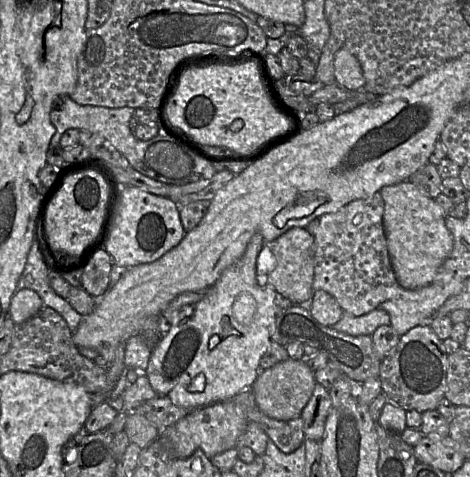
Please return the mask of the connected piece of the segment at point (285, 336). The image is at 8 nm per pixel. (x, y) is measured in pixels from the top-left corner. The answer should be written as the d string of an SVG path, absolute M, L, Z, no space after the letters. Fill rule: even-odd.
M292 305L278 314L272 325L270 337L272 342L283 346L302 343L317 348L326 355L329 366L339 369L354 384L360 384L371 377L379 377L381 360L374 352L371 336L352 336L334 327L324 326L310 314L305 305Z

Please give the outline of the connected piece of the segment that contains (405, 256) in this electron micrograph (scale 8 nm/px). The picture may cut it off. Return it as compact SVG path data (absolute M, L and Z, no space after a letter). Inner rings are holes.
M409 181L383 187L383 226L392 269L400 287L415 290L431 284L453 248L441 207Z

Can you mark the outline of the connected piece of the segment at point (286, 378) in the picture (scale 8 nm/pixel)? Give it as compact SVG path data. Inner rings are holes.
M288 359L272 368L260 370L252 385L252 392L259 409L268 417L288 421L301 418L302 411L308 403L316 385L314 371L304 359Z

